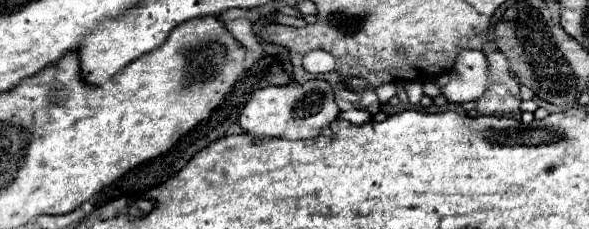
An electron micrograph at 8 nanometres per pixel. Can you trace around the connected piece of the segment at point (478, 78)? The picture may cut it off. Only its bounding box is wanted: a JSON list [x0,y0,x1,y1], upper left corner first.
[423,51,487,105]

